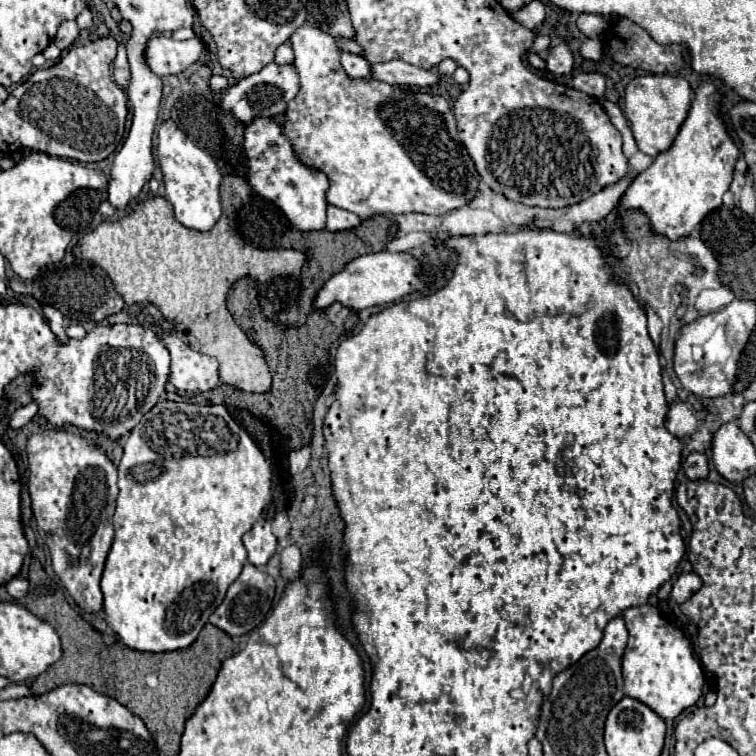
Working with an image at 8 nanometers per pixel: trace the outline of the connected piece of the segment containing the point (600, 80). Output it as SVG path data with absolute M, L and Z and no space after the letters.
M595 72L595 74L577 74L577 76L571 76L567 86L575 88L575 90L581 90L593 98L603 98L603 92L605 92L605 78Z

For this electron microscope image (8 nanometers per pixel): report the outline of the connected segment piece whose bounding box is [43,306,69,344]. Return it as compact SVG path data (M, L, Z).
M43 306L43 314L45 314L45 318L47 318L51 330L53 330L55 336L59 338L59 342L61 342L61 344L67 344L67 342L69 342L69 336L67 336L67 330L65 330L65 326L63 326L63 316L61 316L61 312L55 310L55 308L51 308L51 306Z

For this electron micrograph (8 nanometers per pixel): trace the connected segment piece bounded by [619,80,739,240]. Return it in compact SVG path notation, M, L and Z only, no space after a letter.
M703 80L695 92L695 100L691 104L691 110L689 110L689 116L685 118L683 126L679 128L679 134L675 136L675 142L671 144L669 150L661 152L653 164L643 170L633 182L631 186L627 188L627 192L623 194L621 202L619 202L619 210L625 212L629 208L639 208L643 210L649 220L651 220L651 230L655 234L663 234L671 240L677 240L677 238L683 238L683 236L689 236L691 230L715 208L721 206L721 198L723 194L729 190L729 184L733 180L733 168L735 168L735 162L739 158L739 148L737 144L733 142L733 138L729 136L725 124L723 124L723 118L719 116L721 112L721 100L723 100L723 94L715 88L715 84Z

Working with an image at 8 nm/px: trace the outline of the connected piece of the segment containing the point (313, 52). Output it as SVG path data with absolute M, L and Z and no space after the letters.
M303 24L293 32L291 48L295 52L301 90L287 106L283 132L291 140L301 162L319 168L329 176L329 204L367 220L383 214L409 212L441 216L467 206L477 196L481 176L457 136L453 112L443 96L395 88L379 80L351 80L341 68L341 50L337 48L335 38L311 24Z

